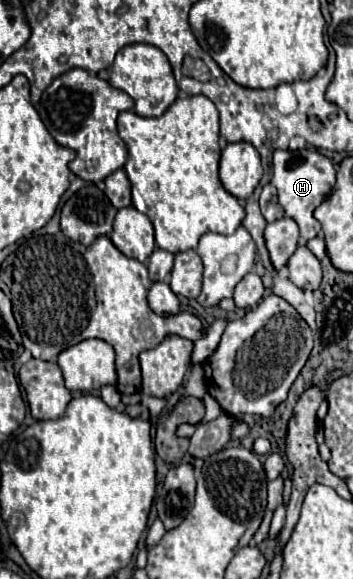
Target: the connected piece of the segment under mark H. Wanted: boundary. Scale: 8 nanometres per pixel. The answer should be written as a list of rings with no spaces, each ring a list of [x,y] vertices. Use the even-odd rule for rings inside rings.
[[[315,149],[301,151],[275,151],[273,153],[273,179],[271,185],[279,191],[279,203],[285,209],[285,215],[295,219],[301,231],[301,239],[309,241],[321,233],[321,223],[313,217],[313,209],[327,199],[335,185],[333,163]]]

